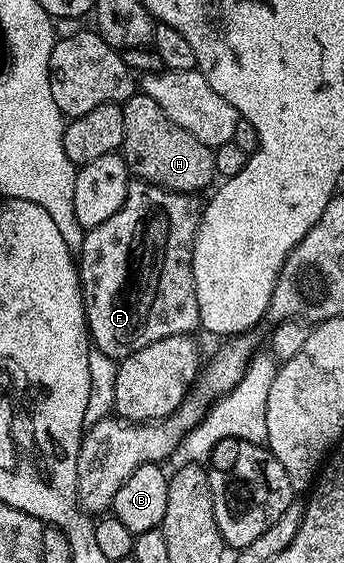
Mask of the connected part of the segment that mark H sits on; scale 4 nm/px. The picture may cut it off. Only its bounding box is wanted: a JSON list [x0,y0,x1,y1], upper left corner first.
[121,93,217,193]

